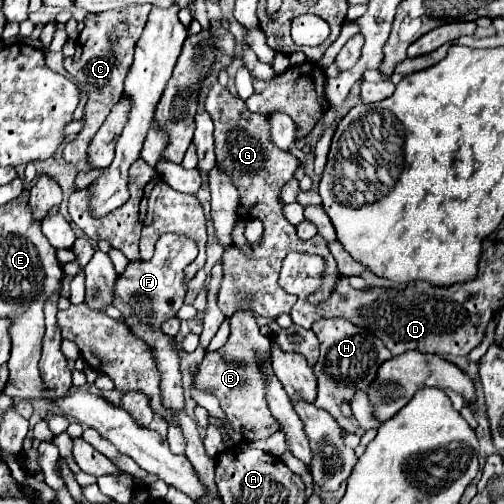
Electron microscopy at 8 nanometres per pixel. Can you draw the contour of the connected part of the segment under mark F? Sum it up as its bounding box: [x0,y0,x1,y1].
[114,234,198,410]

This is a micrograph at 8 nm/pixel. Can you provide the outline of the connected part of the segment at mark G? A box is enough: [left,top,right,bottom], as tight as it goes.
[206,82,340,318]

